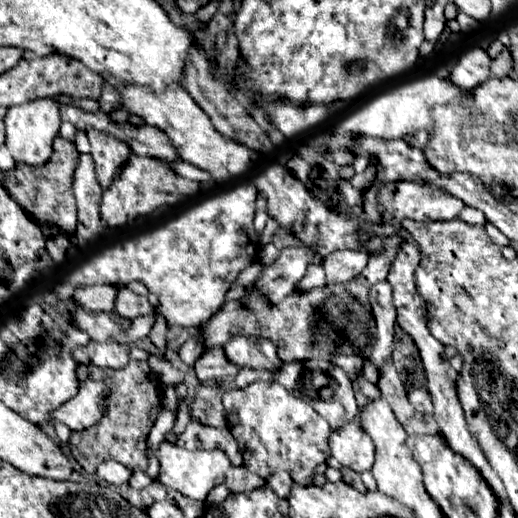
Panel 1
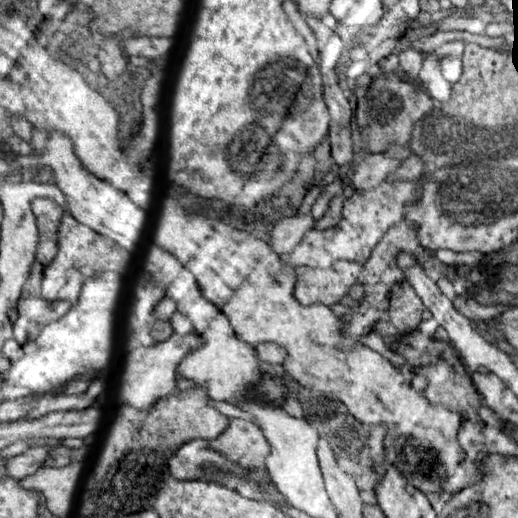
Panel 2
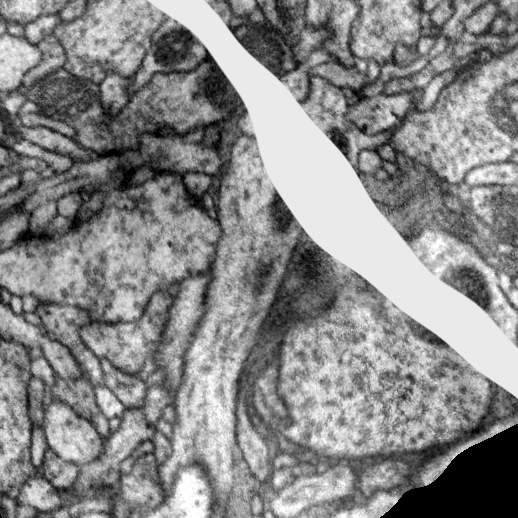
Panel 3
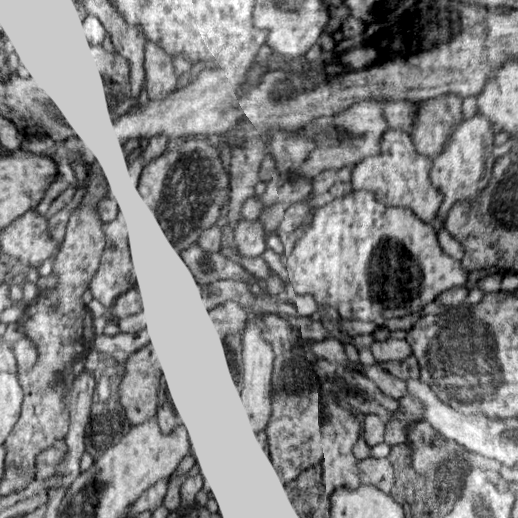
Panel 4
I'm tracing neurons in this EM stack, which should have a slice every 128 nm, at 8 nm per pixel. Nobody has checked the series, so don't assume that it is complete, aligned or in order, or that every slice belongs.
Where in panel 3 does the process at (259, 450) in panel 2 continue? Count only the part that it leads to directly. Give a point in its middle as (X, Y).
(181, 41)

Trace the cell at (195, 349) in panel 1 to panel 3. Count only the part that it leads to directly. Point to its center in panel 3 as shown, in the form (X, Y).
(32, 119)

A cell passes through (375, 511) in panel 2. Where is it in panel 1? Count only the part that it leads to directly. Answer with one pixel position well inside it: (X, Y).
(392, 389)

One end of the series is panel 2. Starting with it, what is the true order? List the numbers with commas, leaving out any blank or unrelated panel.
2, 3, 1, 4

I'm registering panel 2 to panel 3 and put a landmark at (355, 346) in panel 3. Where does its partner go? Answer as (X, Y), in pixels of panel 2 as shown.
(199, 102)

